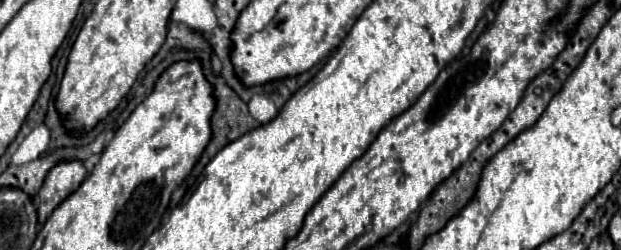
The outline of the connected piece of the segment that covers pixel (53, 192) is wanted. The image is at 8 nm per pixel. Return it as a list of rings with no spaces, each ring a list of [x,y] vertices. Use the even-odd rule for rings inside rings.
[[[71,160],[71,162],[59,162],[55,164],[49,174],[45,176],[45,182],[39,190],[39,202],[37,202],[37,212],[39,212],[39,224],[47,220],[47,216],[73,192],[77,186],[83,182],[87,176],[85,164],[81,160]]]

